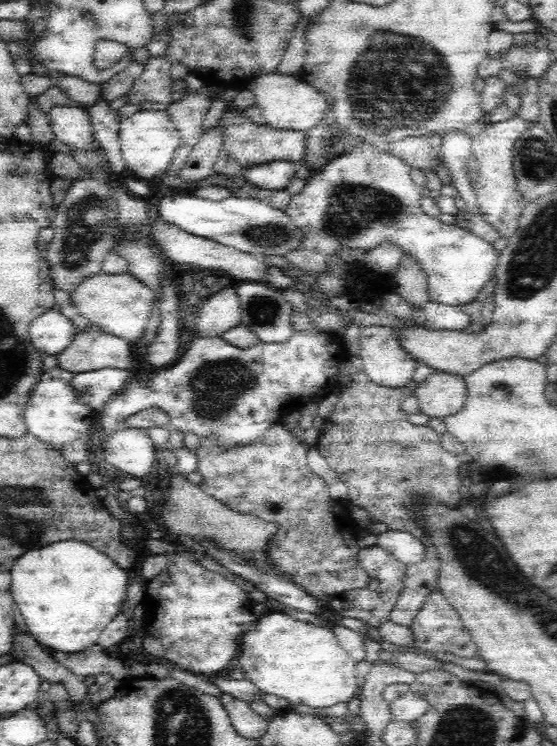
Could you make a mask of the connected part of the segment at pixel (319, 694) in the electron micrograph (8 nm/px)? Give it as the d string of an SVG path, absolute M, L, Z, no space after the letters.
M271 610L256 619L252 628L243 636L235 664L242 668L245 678L253 682L259 692L275 694L294 705L304 704L310 708L328 708L336 706L338 702L352 705L354 695L358 694L356 662L339 645L332 628L303 622L281 611Z

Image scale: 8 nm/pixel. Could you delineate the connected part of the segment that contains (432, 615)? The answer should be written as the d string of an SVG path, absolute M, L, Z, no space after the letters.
M438 590L433 591L425 601L422 609L417 612L412 624L409 626L413 636L410 648L416 648L418 652L450 652L460 658L472 658L477 655L477 648L472 642L468 629L463 625L458 613L454 611L446 601L444 595Z

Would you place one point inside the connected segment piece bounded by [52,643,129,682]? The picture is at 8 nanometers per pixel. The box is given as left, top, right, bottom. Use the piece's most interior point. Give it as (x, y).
(92, 661)

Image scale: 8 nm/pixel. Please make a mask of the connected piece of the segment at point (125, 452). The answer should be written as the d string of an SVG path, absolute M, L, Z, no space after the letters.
M137 428L116 431L103 446L102 460L107 468L142 478L150 474L159 459L159 452L148 433Z

